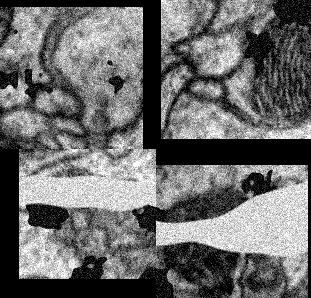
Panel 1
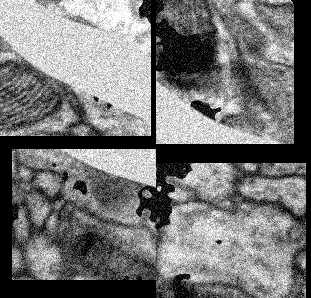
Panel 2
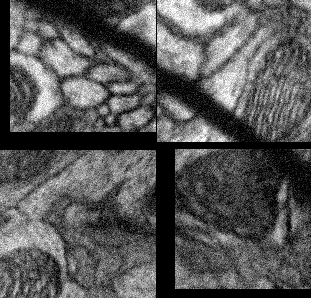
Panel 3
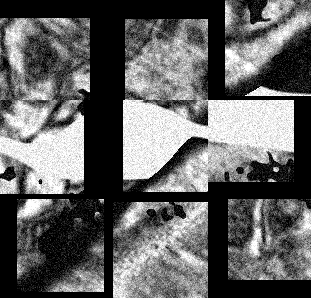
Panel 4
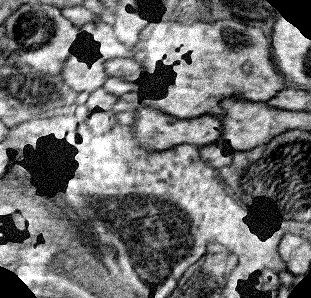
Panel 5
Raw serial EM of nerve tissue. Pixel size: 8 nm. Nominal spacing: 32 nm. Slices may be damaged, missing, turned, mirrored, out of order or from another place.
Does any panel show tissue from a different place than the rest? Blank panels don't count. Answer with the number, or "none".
none

